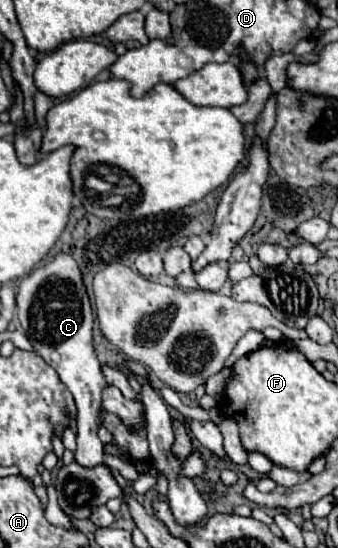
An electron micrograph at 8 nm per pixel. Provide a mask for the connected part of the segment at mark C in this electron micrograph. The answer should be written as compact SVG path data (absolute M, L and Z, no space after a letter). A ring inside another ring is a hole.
M57 253L49 263L43 267L37 267L31 271L27 277L21 279L17 287L17 317L19 323L29 337L33 349L37 355L49 363L59 379L67 385L67 389L73 393L73 399L77 403L77 451L75 451L75 461L81 467L97 467L103 465L103 443L97 437L97 421L99 421L99 409L101 409L101 391L105 387L101 363L97 359L97 353L93 349L93 309L89 295L85 291L83 283L83 273L77 265L77 261L69 253Z

